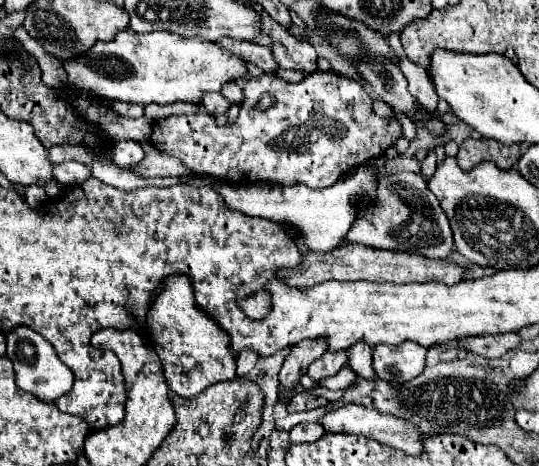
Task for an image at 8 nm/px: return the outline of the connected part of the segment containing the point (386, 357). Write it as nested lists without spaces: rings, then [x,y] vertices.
[[[406,341],[406,345],[376,345],[374,369],[376,375],[388,383],[404,385],[424,371],[426,349]]]

